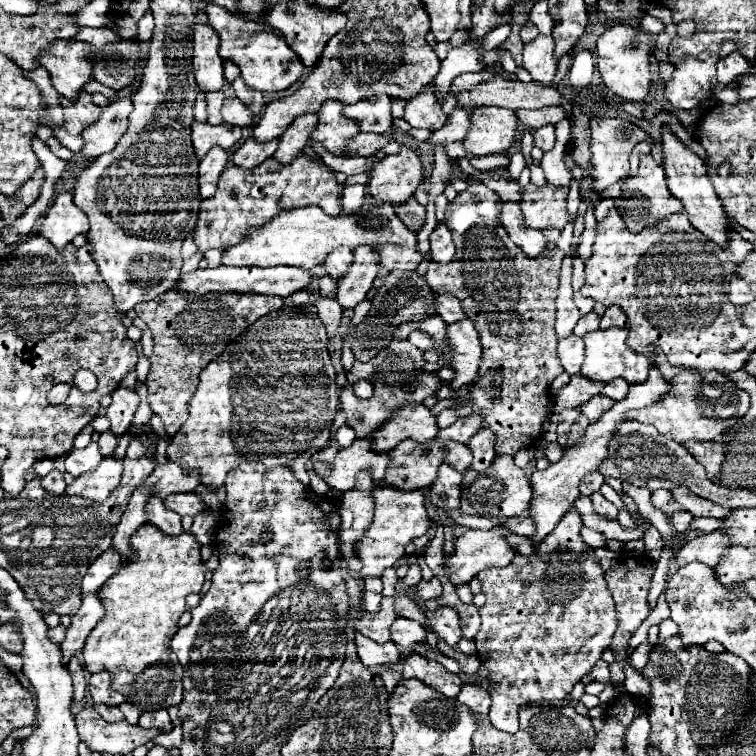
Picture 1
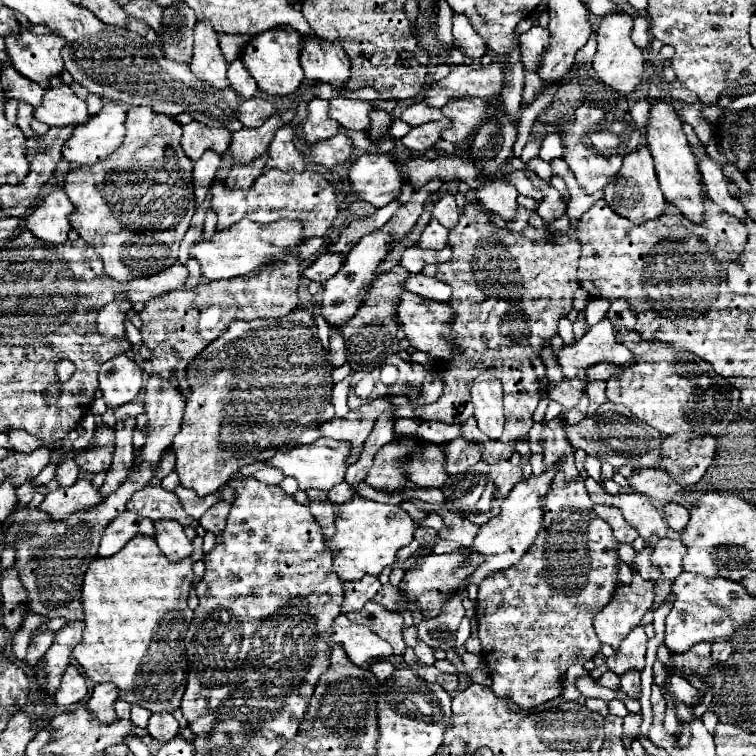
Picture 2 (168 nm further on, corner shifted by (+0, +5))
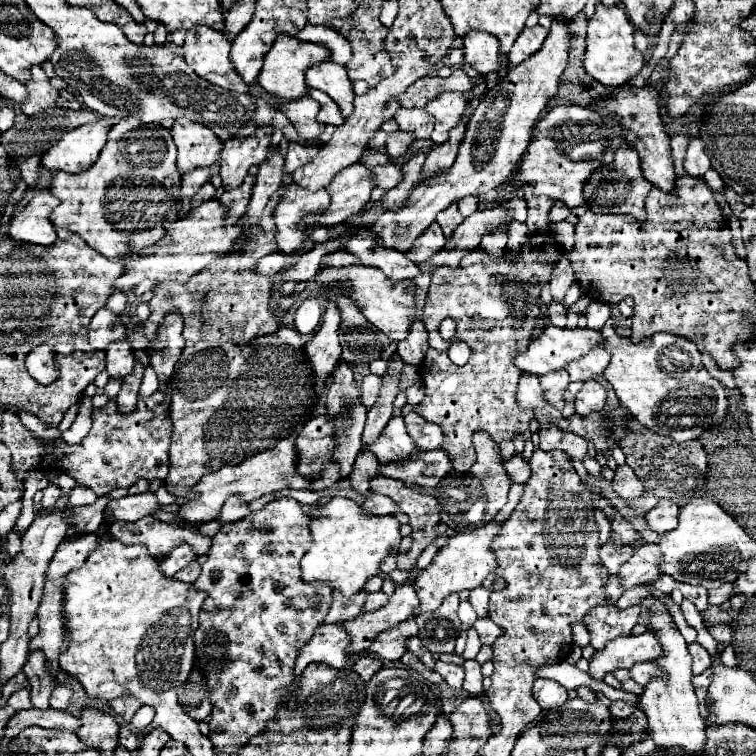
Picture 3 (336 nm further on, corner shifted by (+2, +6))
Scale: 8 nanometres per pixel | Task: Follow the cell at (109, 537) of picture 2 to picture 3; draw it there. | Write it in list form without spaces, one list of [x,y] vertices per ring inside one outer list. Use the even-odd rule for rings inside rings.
[[[142,517],[134,523],[112,523],[110,525],[112,537],[130,545],[130,543],[142,543],[148,547],[150,555],[170,553],[174,547],[188,543],[194,549],[194,555],[206,555],[212,547],[212,537],[202,535],[198,527],[176,527],[172,523],[156,521],[154,517]]]

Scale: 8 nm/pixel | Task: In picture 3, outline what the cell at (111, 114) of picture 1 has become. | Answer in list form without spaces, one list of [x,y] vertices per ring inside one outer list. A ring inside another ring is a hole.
[[[98,117],[94,123],[86,123],[68,131],[54,147],[44,153],[42,167],[66,173],[80,173],[92,167],[98,159],[98,153],[106,145],[106,135],[114,123],[114,119]]]

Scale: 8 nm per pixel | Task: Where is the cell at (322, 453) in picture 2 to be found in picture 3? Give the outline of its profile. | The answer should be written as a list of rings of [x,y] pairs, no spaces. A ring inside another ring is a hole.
[[[282,439],[278,441],[278,445],[274,445],[272,449],[266,449],[262,453],[256,453],[254,457],[248,457],[246,461],[242,461],[240,465],[224,465],[220,471],[216,473],[208,473],[206,477],[202,477],[195,485],[194,491],[198,492],[198,497],[184,503],[174,521],[176,523],[186,523],[186,525],[200,525],[200,523],[208,523],[220,517],[222,505],[228,501],[228,497],[232,495],[240,495],[242,503],[250,503],[266,493],[272,491],[280,491],[280,489],[308,489],[312,481],[304,479],[298,469],[296,469],[296,447],[292,439]]]

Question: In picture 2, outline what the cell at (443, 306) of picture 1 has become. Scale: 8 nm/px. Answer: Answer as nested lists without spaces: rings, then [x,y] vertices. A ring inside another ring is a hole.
[[[412,274],[406,280],[406,290],[418,292],[426,298],[436,298],[438,302],[448,302],[448,298],[452,296],[452,290],[450,290],[448,284],[444,284],[436,278],[428,278],[424,274]]]

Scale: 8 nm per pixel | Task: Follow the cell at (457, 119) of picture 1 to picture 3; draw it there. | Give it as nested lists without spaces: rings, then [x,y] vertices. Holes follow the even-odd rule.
[[[406,131],[390,133],[388,139],[386,139],[386,153],[388,153],[388,157],[390,157],[390,159],[400,159],[400,157],[404,157],[412,141],[414,141],[412,133],[406,133]]]

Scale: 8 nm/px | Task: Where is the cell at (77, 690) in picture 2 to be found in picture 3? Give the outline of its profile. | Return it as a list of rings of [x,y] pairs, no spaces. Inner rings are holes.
[[[58,683],[50,695],[50,707],[52,709],[66,709],[72,699],[72,689],[64,683]]]

